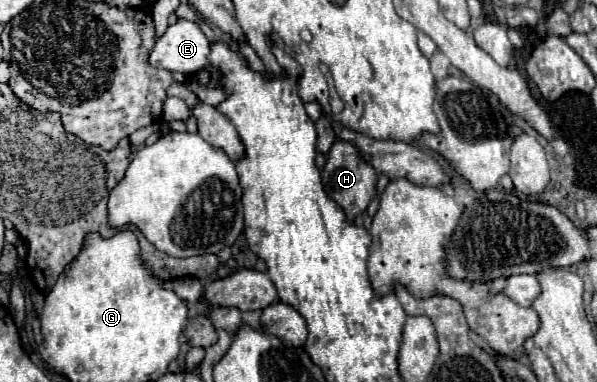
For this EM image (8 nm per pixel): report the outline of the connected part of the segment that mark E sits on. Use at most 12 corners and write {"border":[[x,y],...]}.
{"border":[[188,20],[168,26],[150,64],[194,74],[208,64],[210,42]]}

